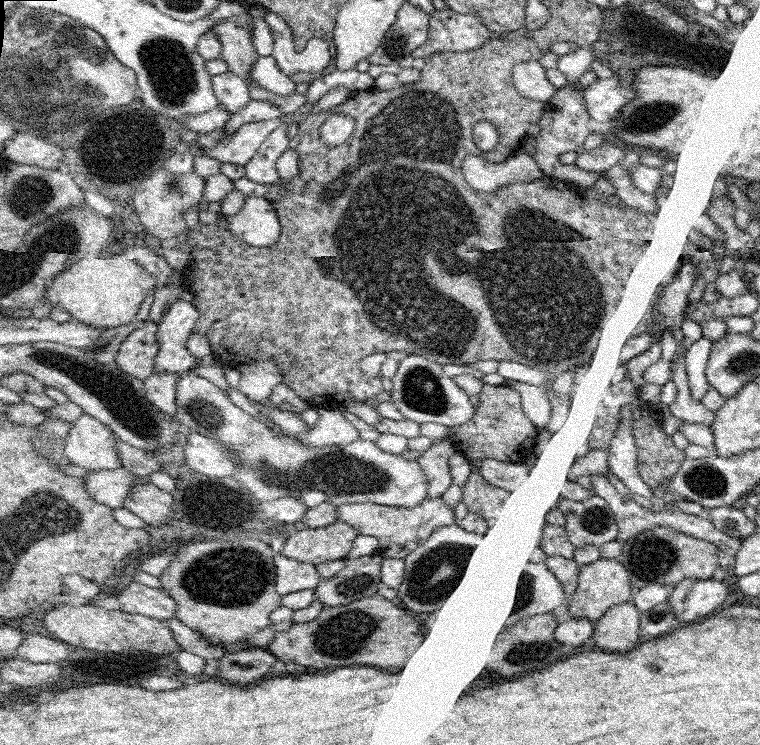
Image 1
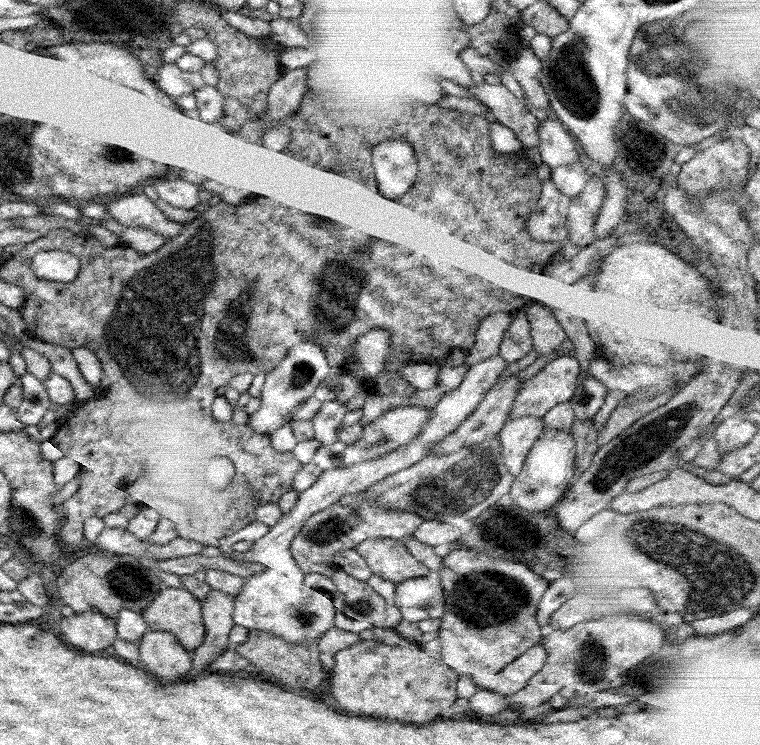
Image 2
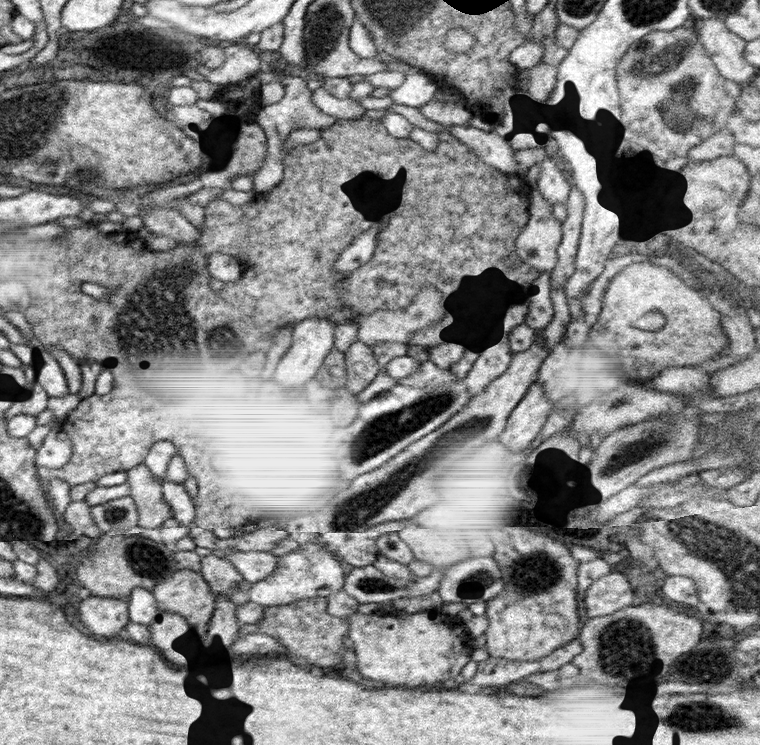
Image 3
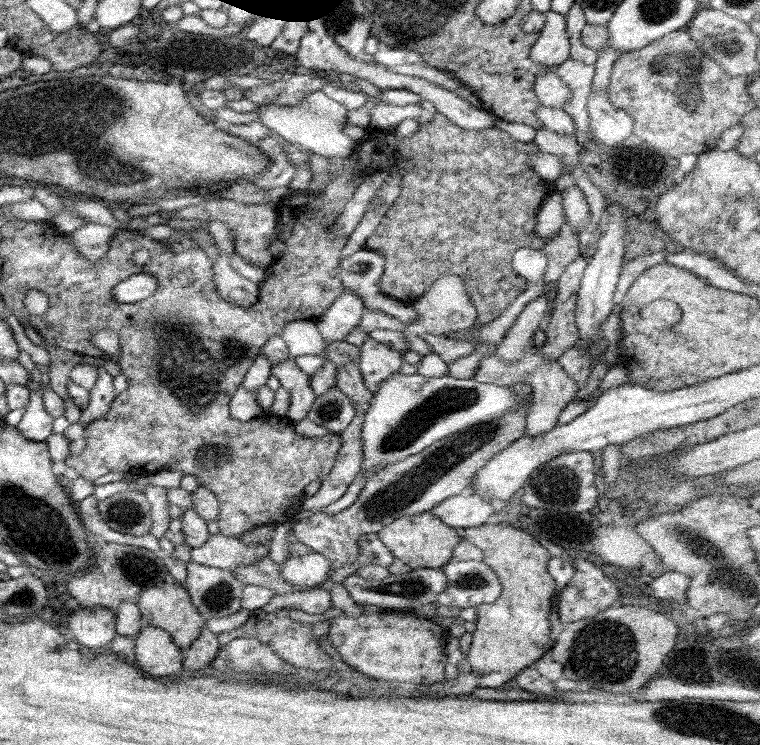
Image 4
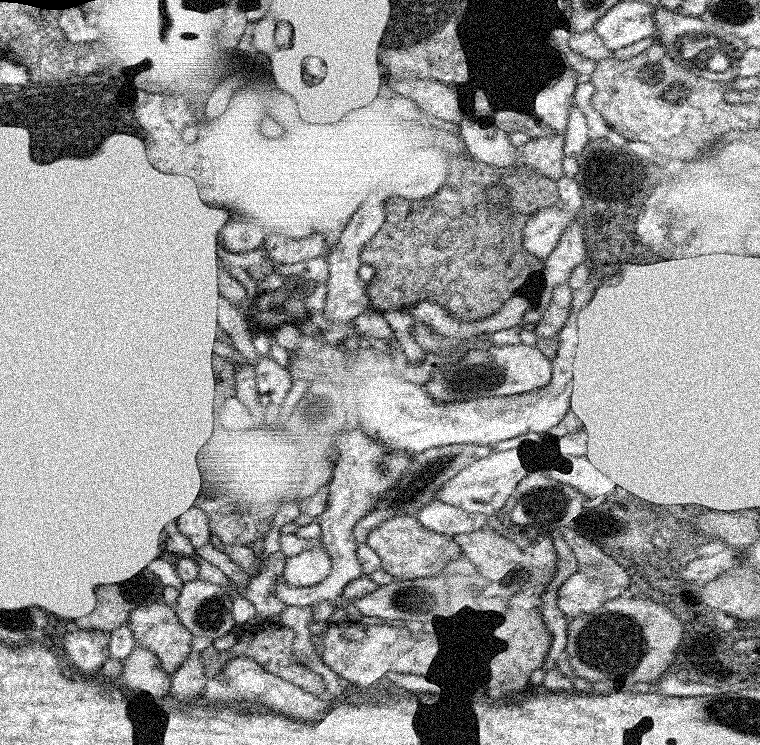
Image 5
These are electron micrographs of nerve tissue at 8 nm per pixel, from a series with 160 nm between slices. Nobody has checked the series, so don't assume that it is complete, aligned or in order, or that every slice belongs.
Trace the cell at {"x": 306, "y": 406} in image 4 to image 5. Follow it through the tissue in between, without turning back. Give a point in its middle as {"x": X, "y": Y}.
{"x": 272, "y": 380}

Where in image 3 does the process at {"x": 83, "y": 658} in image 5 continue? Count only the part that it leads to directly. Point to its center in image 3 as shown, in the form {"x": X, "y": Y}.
{"x": 108, "y": 618}

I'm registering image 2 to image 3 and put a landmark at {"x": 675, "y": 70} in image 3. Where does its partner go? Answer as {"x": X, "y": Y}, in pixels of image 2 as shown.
{"x": 680, "y": 56}

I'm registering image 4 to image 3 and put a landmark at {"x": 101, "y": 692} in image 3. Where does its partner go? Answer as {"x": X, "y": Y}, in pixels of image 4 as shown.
{"x": 83, "y": 693}

